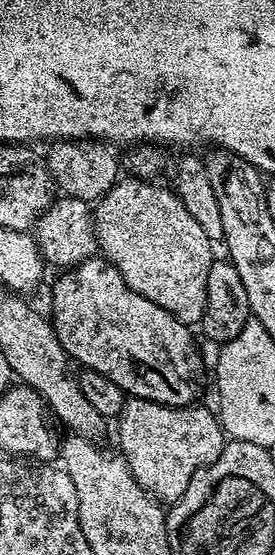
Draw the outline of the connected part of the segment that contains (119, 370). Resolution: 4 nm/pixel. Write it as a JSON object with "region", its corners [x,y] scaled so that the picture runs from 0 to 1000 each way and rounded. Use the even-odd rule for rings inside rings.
{"region":[[[364,459],[335,461],[211,497],[222,499],[193,512],[185,582],[255,650],[284,649],[298,665],[404,681],[418,695],[505,721],[600,728],[611,735],[680,735],[720,726],[745,656],[687,600],[698,598],[691,586],[655,584],[633,569],[607,566],[607,559],[593,559],[593,551],[564,551],[564,544],[520,537],[520,530],[491,530],[491,523],[447,508],[447,494],[433,494],[407,472]]]}

